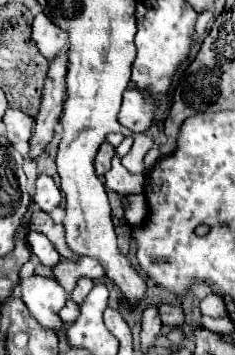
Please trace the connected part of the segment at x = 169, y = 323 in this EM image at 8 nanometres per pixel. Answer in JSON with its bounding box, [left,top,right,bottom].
[158,305,184,327]

